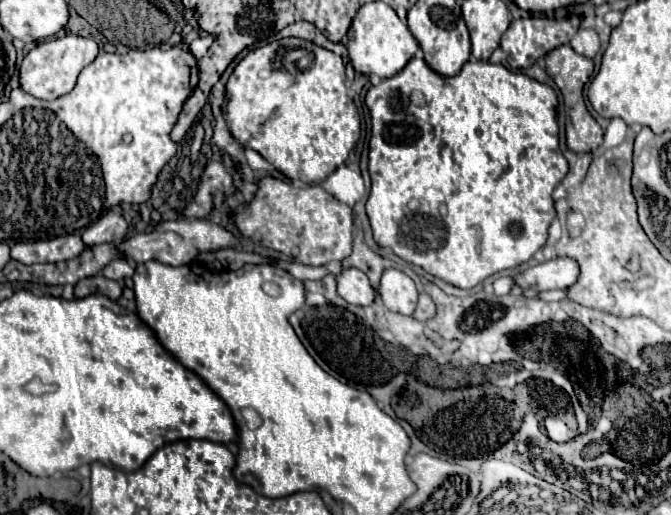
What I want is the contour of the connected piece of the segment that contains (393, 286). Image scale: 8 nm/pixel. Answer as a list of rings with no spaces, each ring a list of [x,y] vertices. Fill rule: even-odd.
[[[385,269],[379,281],[379,295],[387,309],[401,315],[411,315],[419,293],[413,279],[407,277],[403,271]]]

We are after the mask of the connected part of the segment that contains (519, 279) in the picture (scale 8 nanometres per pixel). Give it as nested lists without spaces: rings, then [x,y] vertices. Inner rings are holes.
[[[557,257],[521,271],[515,277],[515,285],[533,291],[567,289],[567,285],[575,283],[577,275],[579,275],[579,265],[575,265],[575,261],[571,261],[569,257]]]

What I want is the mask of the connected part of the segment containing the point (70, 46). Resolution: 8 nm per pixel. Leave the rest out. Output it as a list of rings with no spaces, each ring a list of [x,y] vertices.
[[[79,35],[45,39],[23,57],[19,67],[19,85],[23,91],[31,93],[37,99],[57,99],[61,95],[67,95],[75,87],[81,69],[89,65],[95,57],[97,57],[97,43],[93,39]]]

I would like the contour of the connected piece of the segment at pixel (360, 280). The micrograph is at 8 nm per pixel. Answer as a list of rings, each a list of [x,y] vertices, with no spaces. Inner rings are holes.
[[[341,267],[335,275],[337,293],[353,305],[371,305],[375,291],[367,281],[367,275],[355,267]]]

